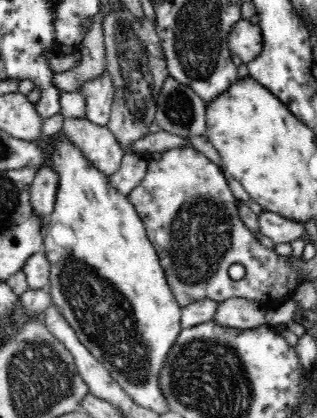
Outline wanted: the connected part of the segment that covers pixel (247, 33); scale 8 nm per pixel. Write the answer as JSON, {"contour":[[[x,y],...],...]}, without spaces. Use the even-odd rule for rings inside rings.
{"contour":[[[241,19],[229,29],[227,43],[231,55],[238,55],[245,64],[253,61],[263,47],[261,28],[249,20]]]}

